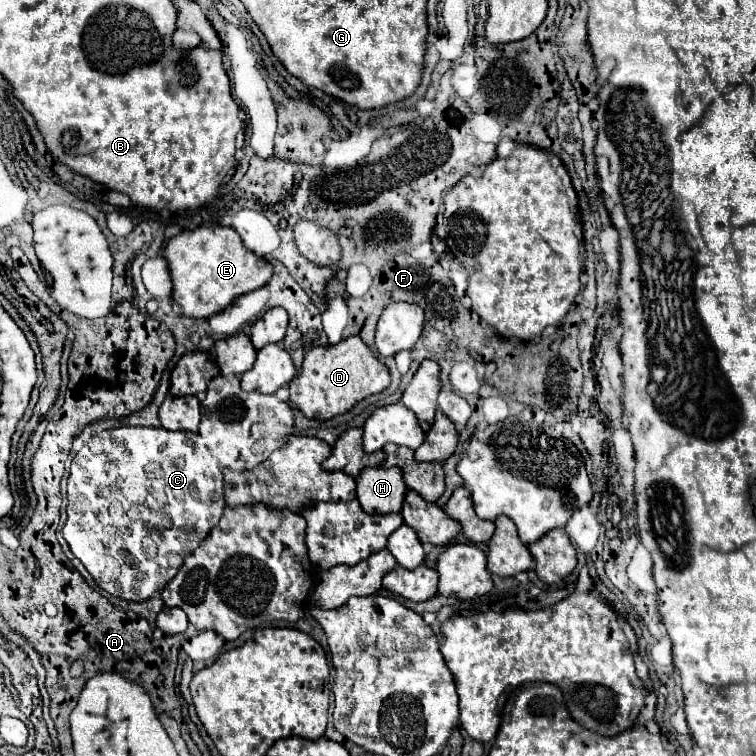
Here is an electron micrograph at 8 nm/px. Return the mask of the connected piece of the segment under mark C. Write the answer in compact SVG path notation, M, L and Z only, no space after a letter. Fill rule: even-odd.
M123 426L123 428L113 428L113 430L103 430L97 432L91 440L83 444L83 448L75 454L71 462L71 472L67 480L67 522L63 526L63 538L69 542L71 552L83 562L87 572L93 576L93 580L107 590L109 594L123 598L123 600L147 600L153 594L161 592L161 588L177 574L177 570L183 564L183 558L189 556L199 542L215 528L221 520L225 508L225 498L223 498L223 474L221 466L217 460L211 456L211 452L205 448L203 440L199 434L193 432L169 432L165 428L143 428L143 426Z

